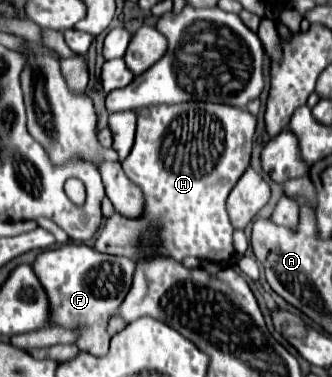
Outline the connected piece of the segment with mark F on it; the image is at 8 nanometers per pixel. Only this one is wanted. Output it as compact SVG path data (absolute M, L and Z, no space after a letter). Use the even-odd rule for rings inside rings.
M66 243L58 249L40 251L32 269L50 295L50 309L54 311L52 323L62 327L82 327L82 335L78 339L80 351L104 355L111 339L106 333L106 325L130 291L136 269L134 261L98 253L84 243Z

